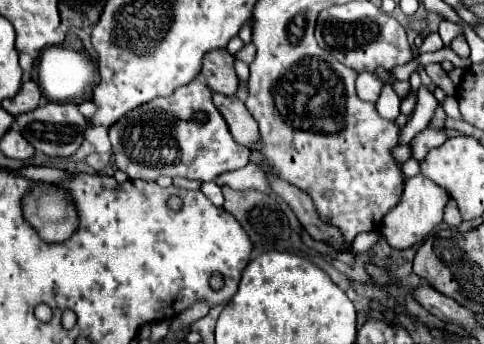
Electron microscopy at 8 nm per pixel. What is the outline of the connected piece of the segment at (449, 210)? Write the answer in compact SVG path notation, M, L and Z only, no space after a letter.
M452 199L446 203L446 209L444 209L444 223L450 225L450 227L458 227L462 223L462 217L458 213L458 207L456 207L456 201L452 203Z

